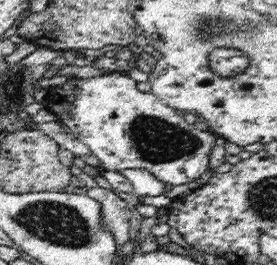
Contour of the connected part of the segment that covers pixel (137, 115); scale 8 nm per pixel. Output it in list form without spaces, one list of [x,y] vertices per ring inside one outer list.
[[[128,71],[109,72],[92,78],[72,78],[60,87],[49,89],[44,101],[46,107],[54,112],[63,125],[68,126],[75,139],[88,146],[100,160],[103,178],[113,191],[122,195],[132,193],[132,184],[123,176],[123,170],[142,168],[157,177],[157,180],[173,186],[197,180],[208,169],[209,154],[215,146],[216,138],[207,128],[198,129],[188,124],[183,116],[177,115],[174,108],[167,106],[153,93],[143,93],[137,89],[137,82],[127,77]]]

